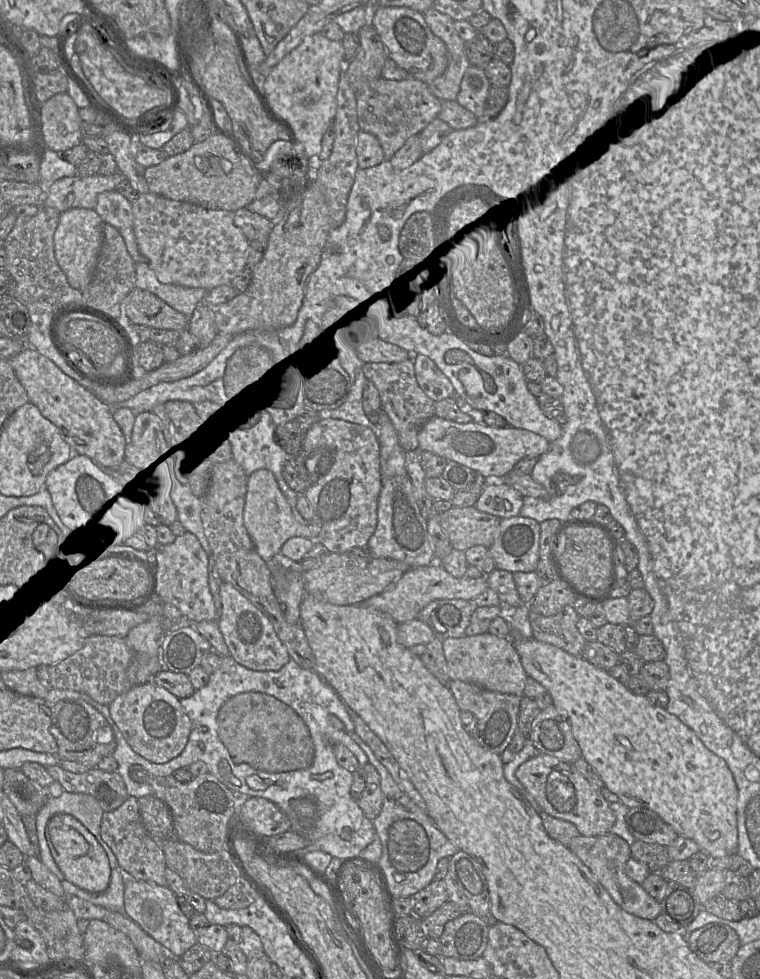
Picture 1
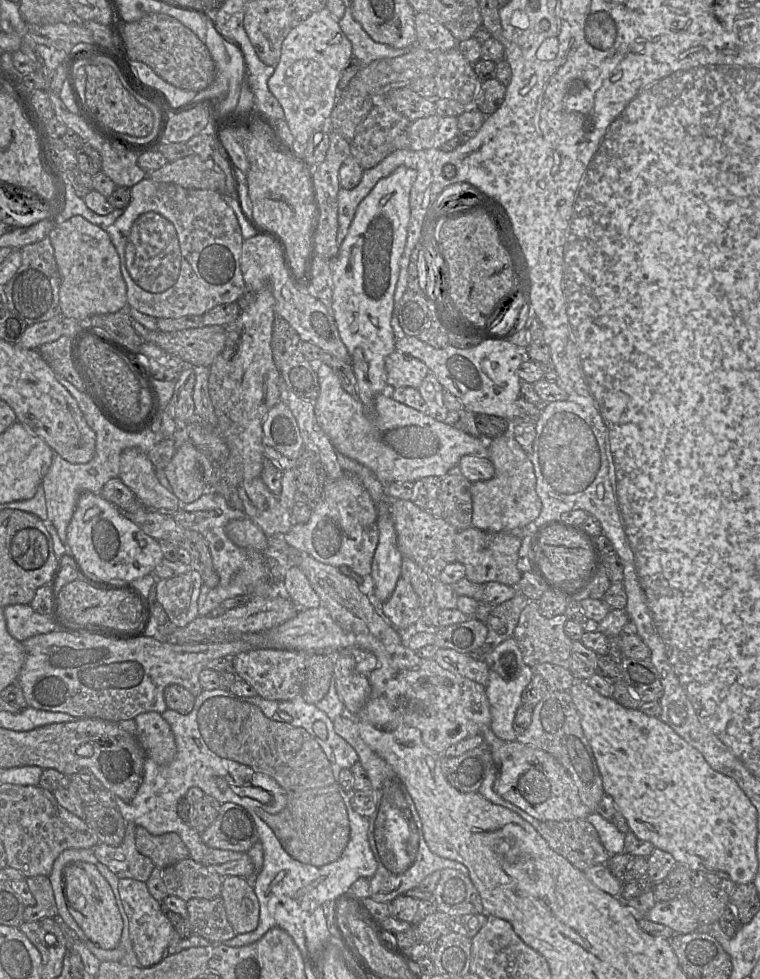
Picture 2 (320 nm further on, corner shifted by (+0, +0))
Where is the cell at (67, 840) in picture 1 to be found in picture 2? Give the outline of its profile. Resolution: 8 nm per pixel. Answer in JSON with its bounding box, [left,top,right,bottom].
[63,861,123,949]

